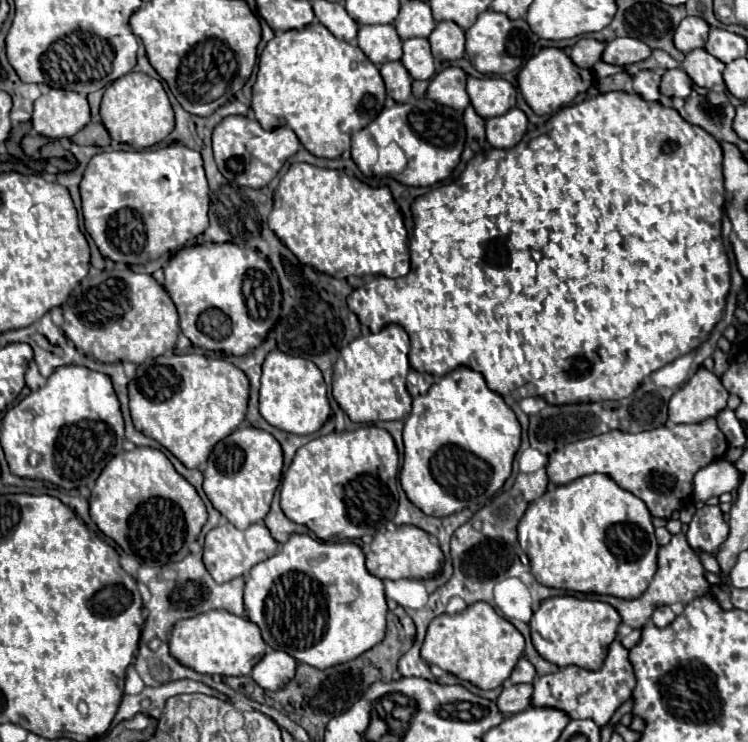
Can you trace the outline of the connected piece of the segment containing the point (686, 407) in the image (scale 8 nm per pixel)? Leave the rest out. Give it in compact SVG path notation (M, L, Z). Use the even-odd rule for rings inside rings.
M701 366L689 382L679 388L669 400L669 420L675 424L695 424L717 416L727 408L729 392L719 376Z

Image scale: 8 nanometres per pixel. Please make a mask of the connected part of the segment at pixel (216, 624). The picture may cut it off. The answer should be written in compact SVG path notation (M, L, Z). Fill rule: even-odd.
M209 610L199 616L181 620L173 626L169 650L183 666L193 668L199 674L221 676L245 676L265 656L267 644L255 622L243 616L235 616L227 610Z

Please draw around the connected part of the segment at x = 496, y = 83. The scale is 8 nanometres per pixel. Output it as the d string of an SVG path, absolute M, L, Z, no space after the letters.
M469 76L469 80L467 80L467 94L471 96L473 108L483 118L503 116L505 112L509 112L515 106L515 98L517 98L515 86L511 82L507 82L507 80L503 80L503 78L473 78L473 76Z

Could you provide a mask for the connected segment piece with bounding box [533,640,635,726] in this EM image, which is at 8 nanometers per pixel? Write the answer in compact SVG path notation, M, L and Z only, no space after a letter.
M613 642L609 646L609 654L605 658L605 664L601 670L591 672L579 666L565 666L559 668L555 674L547 674L537 678L533 682L533 706L553 706L559 710L565 710L571 718L591 718L597 726L605 726L615 710L631 698L635 686L633 668L627 660L627 650L621 646L621 642Z

